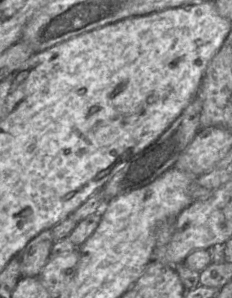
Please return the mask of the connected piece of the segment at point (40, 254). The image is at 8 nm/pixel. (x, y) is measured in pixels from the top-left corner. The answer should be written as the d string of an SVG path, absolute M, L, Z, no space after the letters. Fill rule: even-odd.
M51 229L40 232L31 239L17 256L21 277L38 277L50 258L53 245Z

